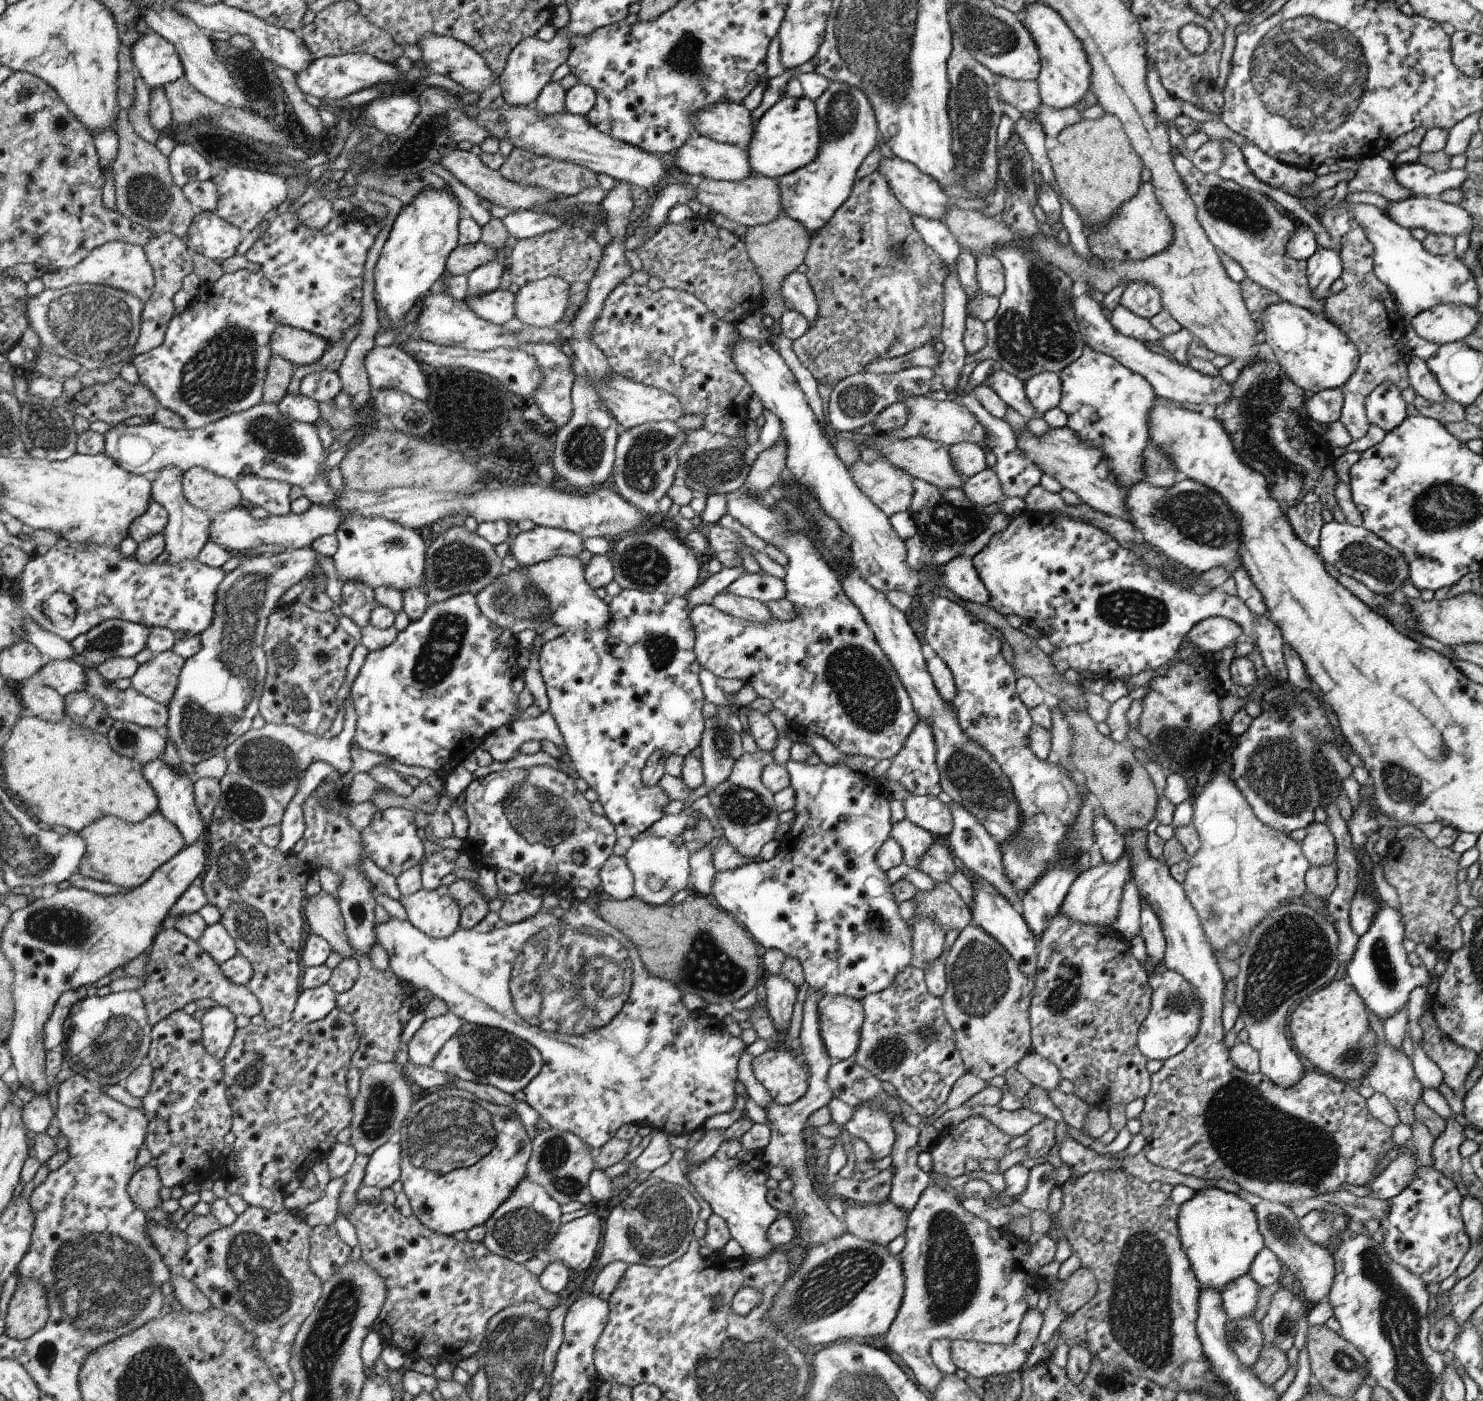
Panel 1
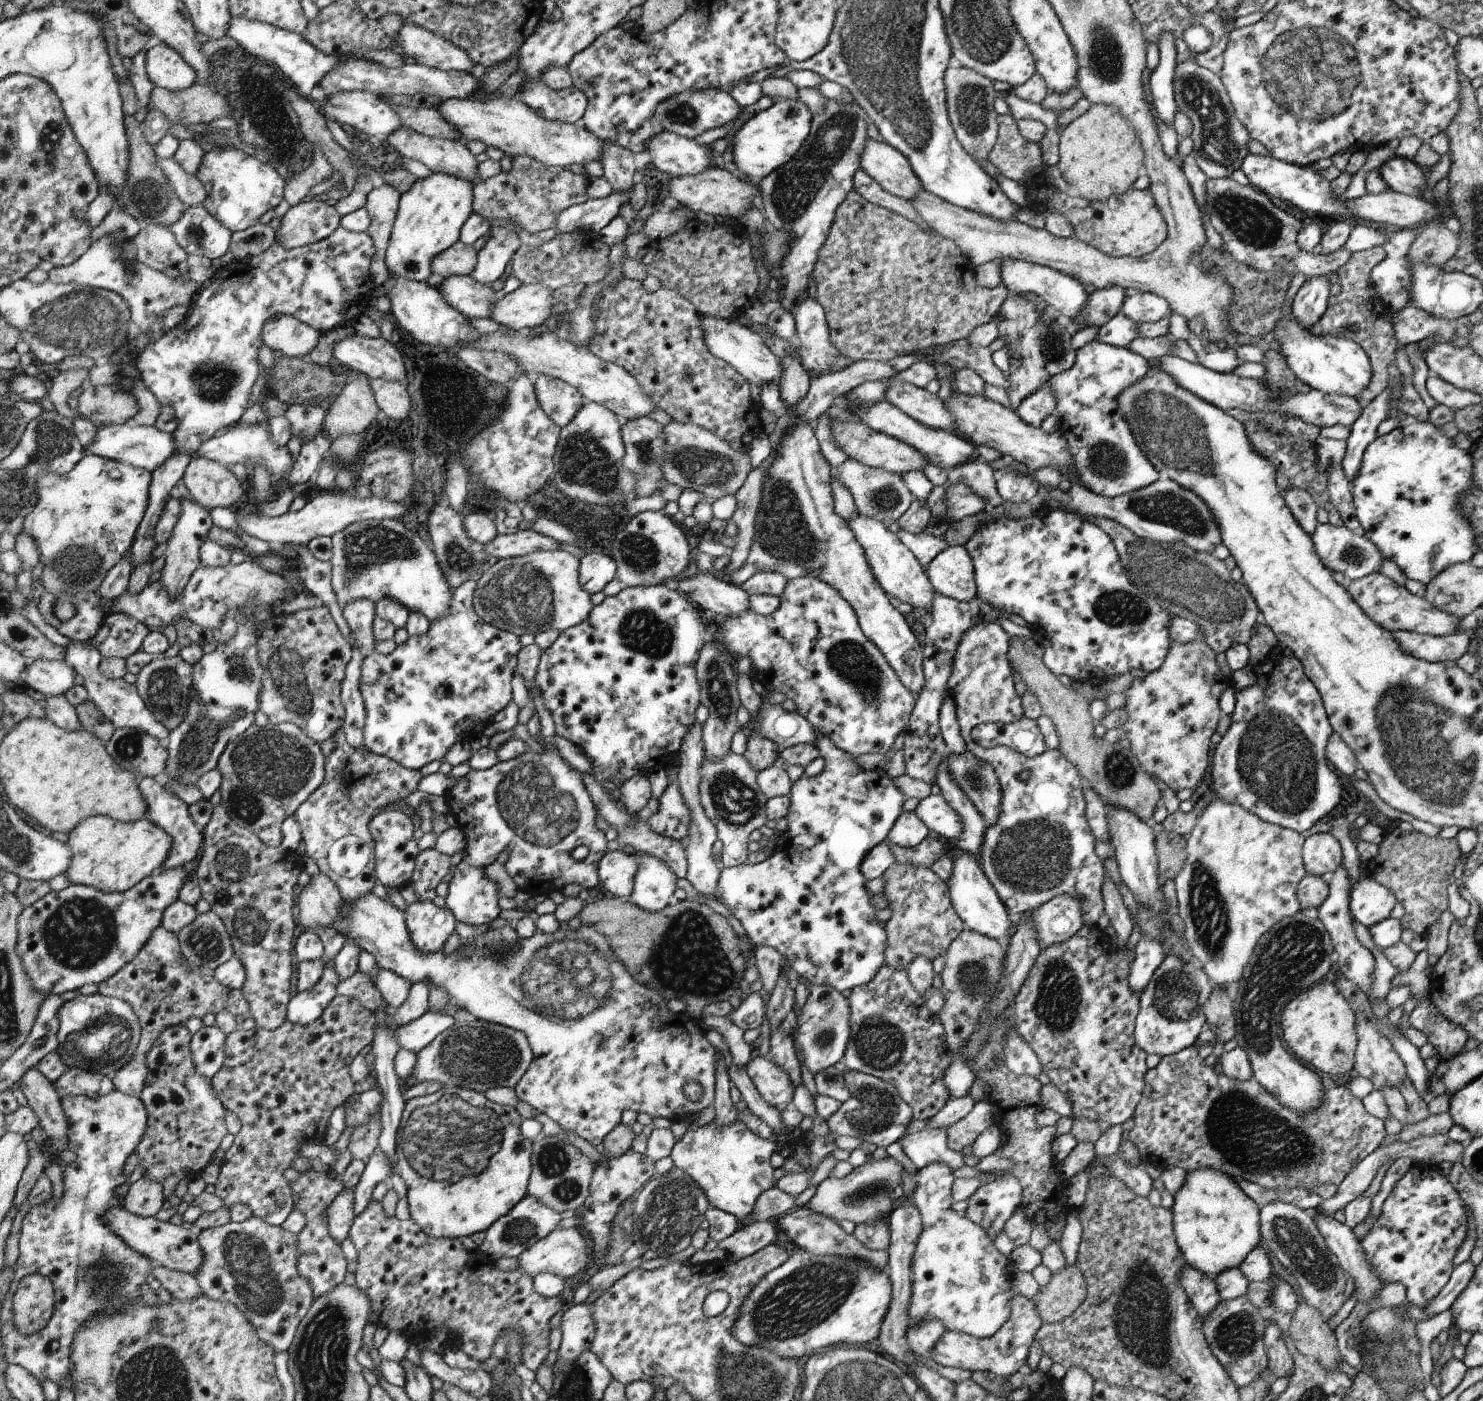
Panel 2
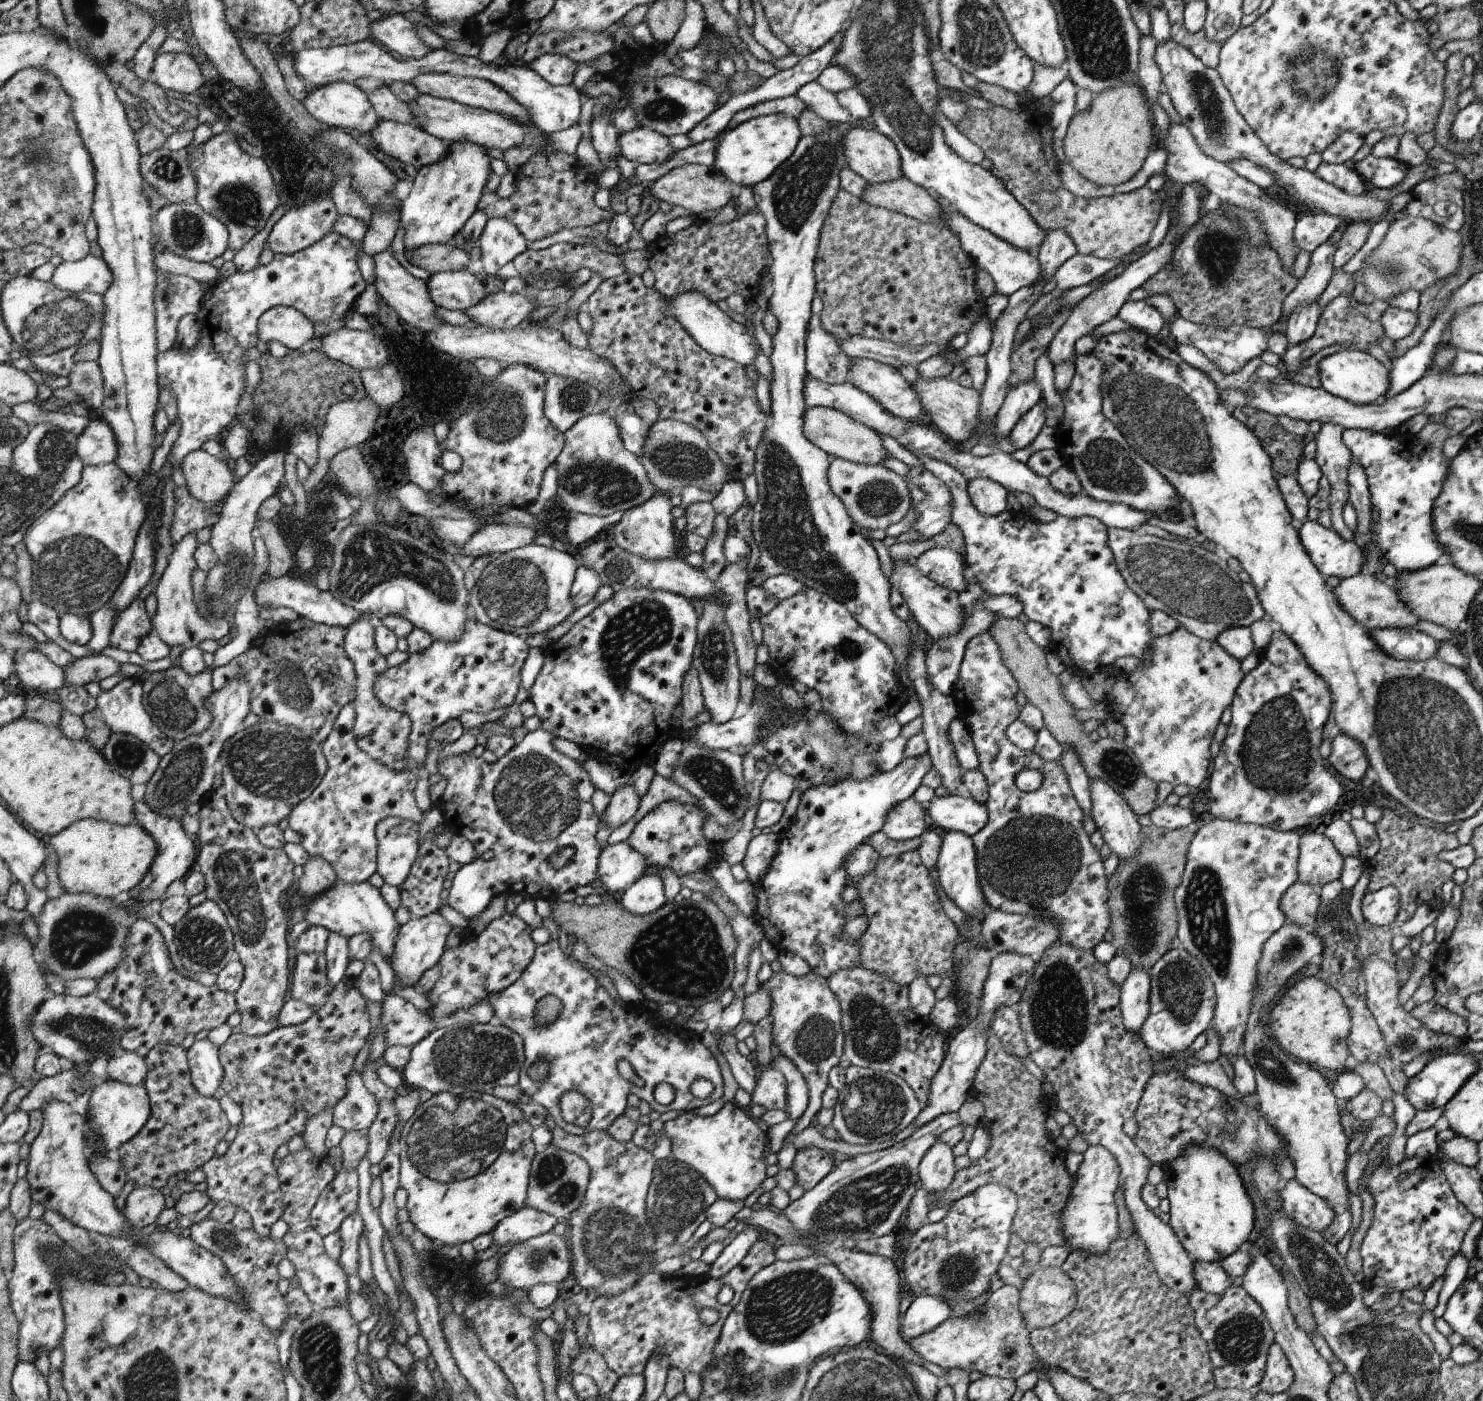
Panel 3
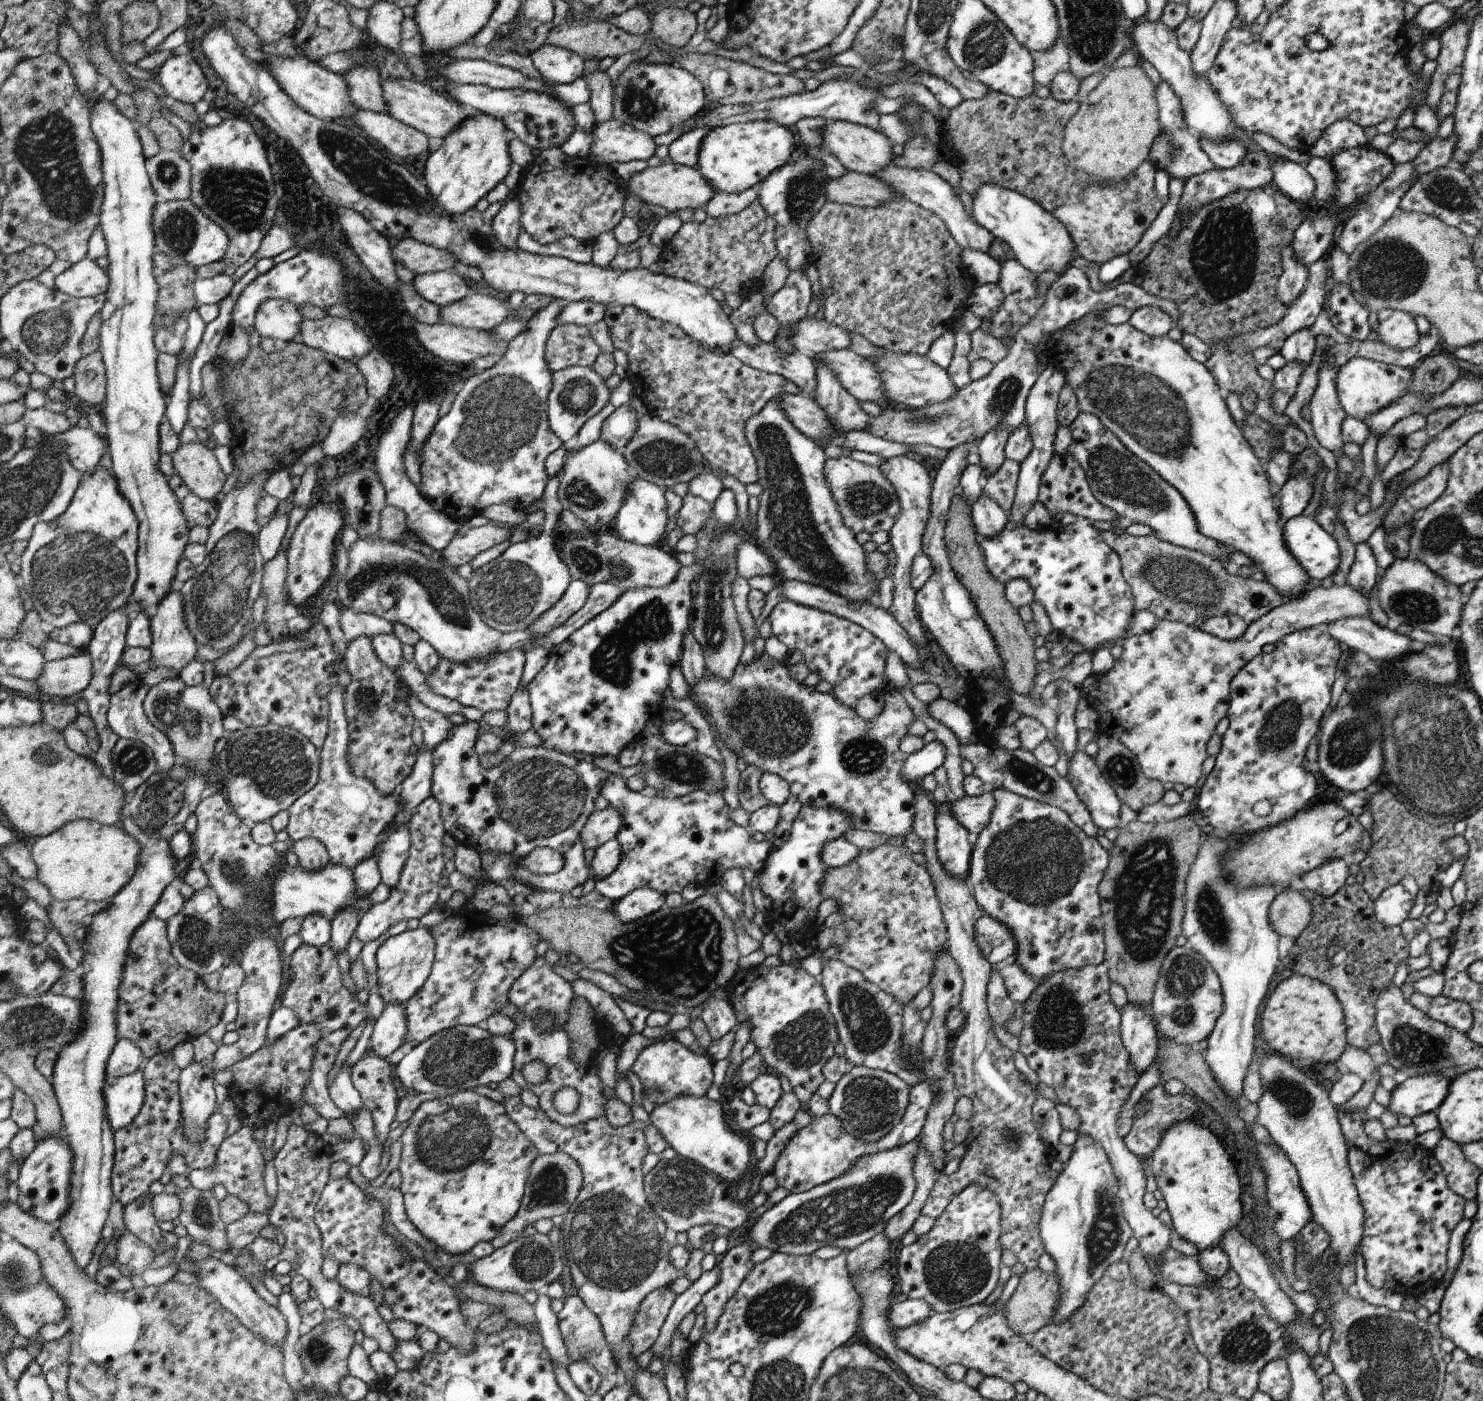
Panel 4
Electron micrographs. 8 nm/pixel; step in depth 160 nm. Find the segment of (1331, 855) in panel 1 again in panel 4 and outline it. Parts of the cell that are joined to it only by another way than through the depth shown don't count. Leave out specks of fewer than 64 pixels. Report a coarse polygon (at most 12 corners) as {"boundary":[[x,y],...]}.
{"boundary":[[1349,861],[1307,872],[1291,888],[1331,897],[1348,880]]}

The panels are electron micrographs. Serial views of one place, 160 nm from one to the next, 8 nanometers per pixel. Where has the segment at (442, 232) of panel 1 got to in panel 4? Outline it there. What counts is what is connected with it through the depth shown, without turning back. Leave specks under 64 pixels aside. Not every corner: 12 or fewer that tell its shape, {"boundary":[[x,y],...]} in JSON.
{"boundary":[[475,112],[424,166],[442,214],[471,211],[510,172],[506,125]]}

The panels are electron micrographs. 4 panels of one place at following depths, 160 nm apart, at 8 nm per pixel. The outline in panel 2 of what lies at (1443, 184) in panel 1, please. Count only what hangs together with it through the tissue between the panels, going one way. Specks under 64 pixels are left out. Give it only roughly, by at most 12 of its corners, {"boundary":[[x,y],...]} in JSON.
{"boundary":[[1393,157],[1380,167],[1396,193],[1418,197],[1431,187],[1420,165]]}

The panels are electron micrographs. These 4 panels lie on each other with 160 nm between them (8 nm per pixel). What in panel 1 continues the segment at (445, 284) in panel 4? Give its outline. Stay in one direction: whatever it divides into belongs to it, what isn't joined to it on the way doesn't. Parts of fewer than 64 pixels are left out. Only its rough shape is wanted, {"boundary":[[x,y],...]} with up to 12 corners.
{"boundary":[[497,289],[464,302],[494,325],[514,323],[515,295]]}

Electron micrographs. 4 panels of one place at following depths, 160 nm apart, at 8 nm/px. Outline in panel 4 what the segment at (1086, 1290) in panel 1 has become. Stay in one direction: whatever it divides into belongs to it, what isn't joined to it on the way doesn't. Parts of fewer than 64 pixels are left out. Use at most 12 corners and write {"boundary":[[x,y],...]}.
{"boundary":[[1054,1273],[1019,1276],[1005,1305],[1008,1326],[1029,1338],[1050,1324],[1059,1301]]}

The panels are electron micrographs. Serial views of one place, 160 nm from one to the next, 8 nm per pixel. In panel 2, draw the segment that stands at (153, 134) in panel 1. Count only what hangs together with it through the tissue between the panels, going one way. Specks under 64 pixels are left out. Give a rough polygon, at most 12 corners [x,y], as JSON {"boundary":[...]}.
{"boundary":[[146,50],[132,56],[135,119],[142,125],[155,85],[145,70]]}

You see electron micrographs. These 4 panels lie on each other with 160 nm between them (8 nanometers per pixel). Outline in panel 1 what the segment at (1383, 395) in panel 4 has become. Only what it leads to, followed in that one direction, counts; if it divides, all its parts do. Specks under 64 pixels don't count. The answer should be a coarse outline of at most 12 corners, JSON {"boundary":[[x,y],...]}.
{"boundary":[[1281,301],[1261,320],[1279,366],[1307,395],[1341,389],[1356,346]]}

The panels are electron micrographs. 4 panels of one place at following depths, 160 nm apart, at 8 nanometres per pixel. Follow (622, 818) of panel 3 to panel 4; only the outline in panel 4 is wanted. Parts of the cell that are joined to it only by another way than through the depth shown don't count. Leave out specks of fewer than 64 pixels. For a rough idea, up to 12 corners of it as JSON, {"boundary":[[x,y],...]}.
{"boundary":[[608,807],[595,811],[582,830],[583,847],[612,840],[622,815]]}

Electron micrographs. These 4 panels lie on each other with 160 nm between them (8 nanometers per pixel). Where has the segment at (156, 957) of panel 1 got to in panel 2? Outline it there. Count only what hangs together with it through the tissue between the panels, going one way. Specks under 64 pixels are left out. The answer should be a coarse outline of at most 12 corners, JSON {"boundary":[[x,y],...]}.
{"boundary":[[176,933],[147,946],[99,994],[142,1022],[137,1052],[192,1017],[250,1015],[240,989],[187,966]]}

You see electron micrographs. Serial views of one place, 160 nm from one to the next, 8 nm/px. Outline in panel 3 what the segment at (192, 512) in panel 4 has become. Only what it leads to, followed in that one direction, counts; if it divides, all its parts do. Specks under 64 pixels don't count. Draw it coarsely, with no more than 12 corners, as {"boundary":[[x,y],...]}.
{"boundary":[[176,487],[174,544],[190,532],[215,525],[217,512]]}

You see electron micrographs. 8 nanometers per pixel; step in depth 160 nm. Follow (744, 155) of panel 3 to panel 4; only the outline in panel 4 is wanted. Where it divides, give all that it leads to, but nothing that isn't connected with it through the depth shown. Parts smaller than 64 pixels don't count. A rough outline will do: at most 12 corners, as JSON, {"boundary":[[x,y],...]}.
{"boundary":[[712,128],[697,166],[715,192],[744,192],[785,165],[794,130]]}

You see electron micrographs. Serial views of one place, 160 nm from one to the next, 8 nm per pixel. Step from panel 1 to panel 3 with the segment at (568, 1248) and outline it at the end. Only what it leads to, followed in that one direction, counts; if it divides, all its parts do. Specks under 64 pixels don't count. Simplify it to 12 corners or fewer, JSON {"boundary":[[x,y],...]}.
{"boundary":[[554,1232],[510,1248],[498,1281],[530,1291],[570,1274],[566,1236]]}

